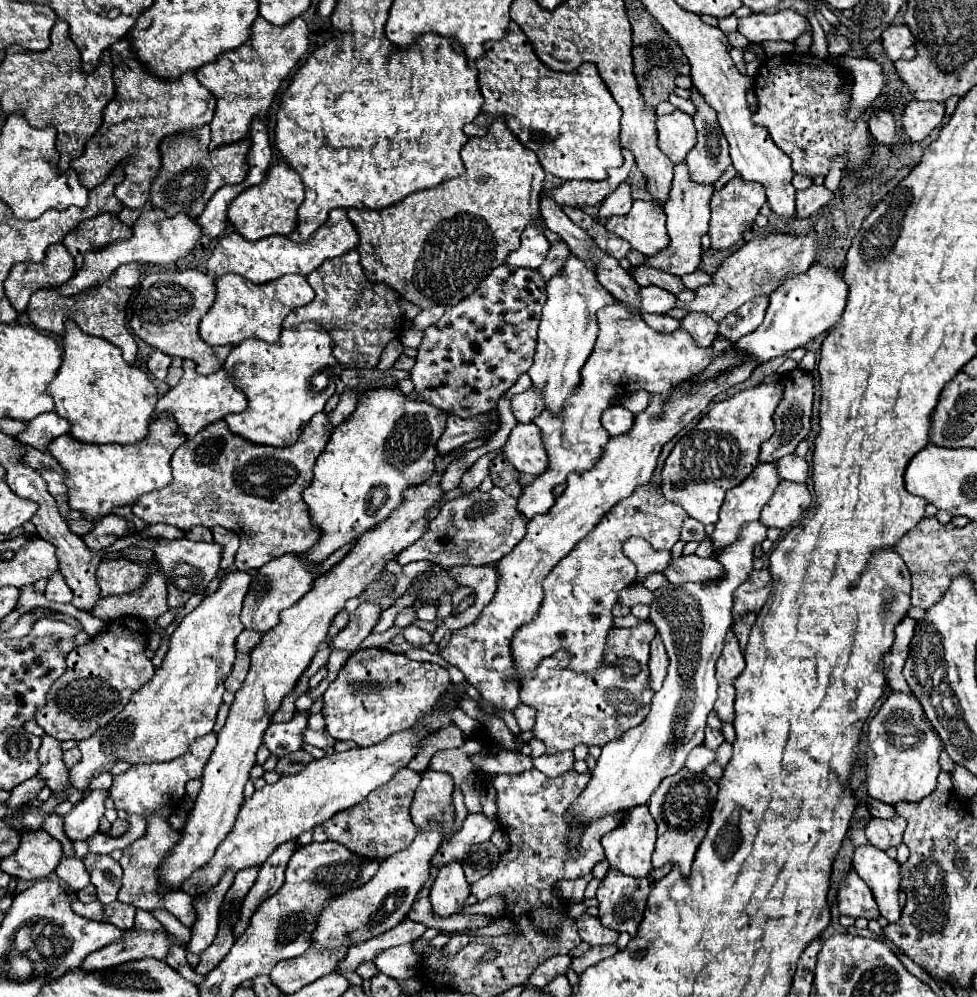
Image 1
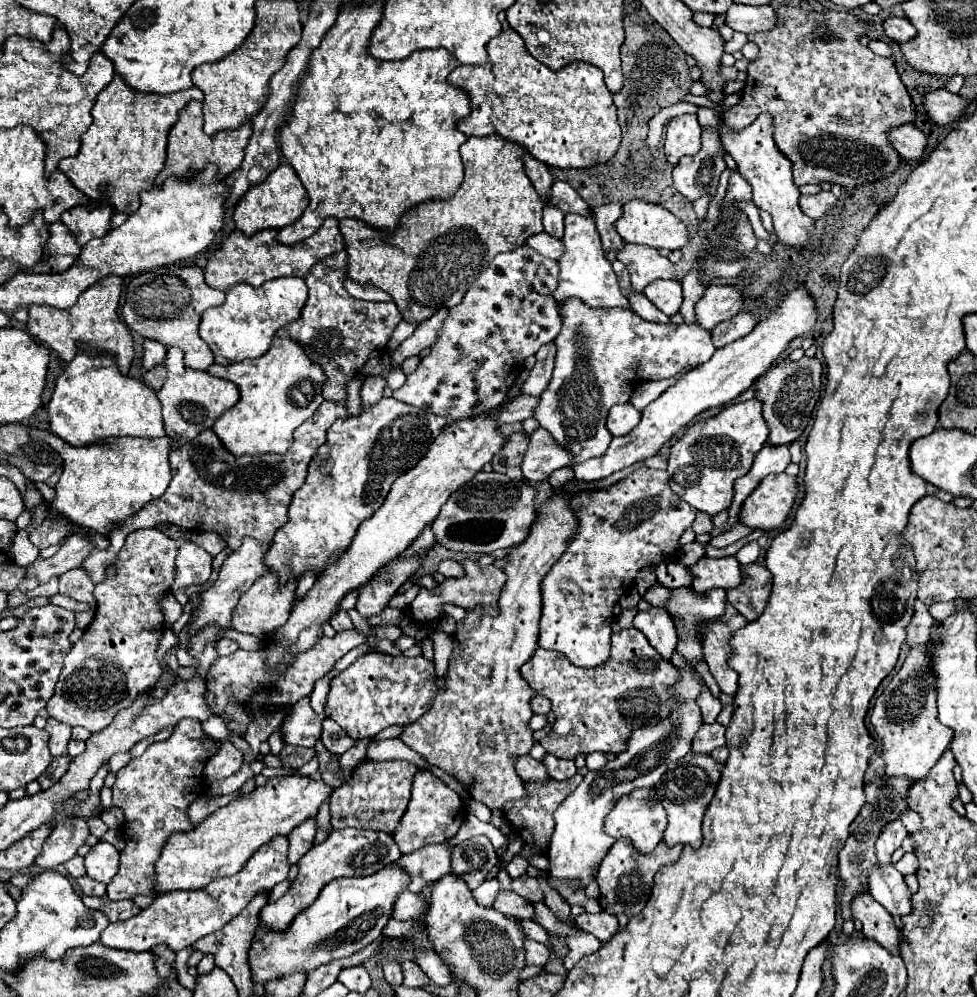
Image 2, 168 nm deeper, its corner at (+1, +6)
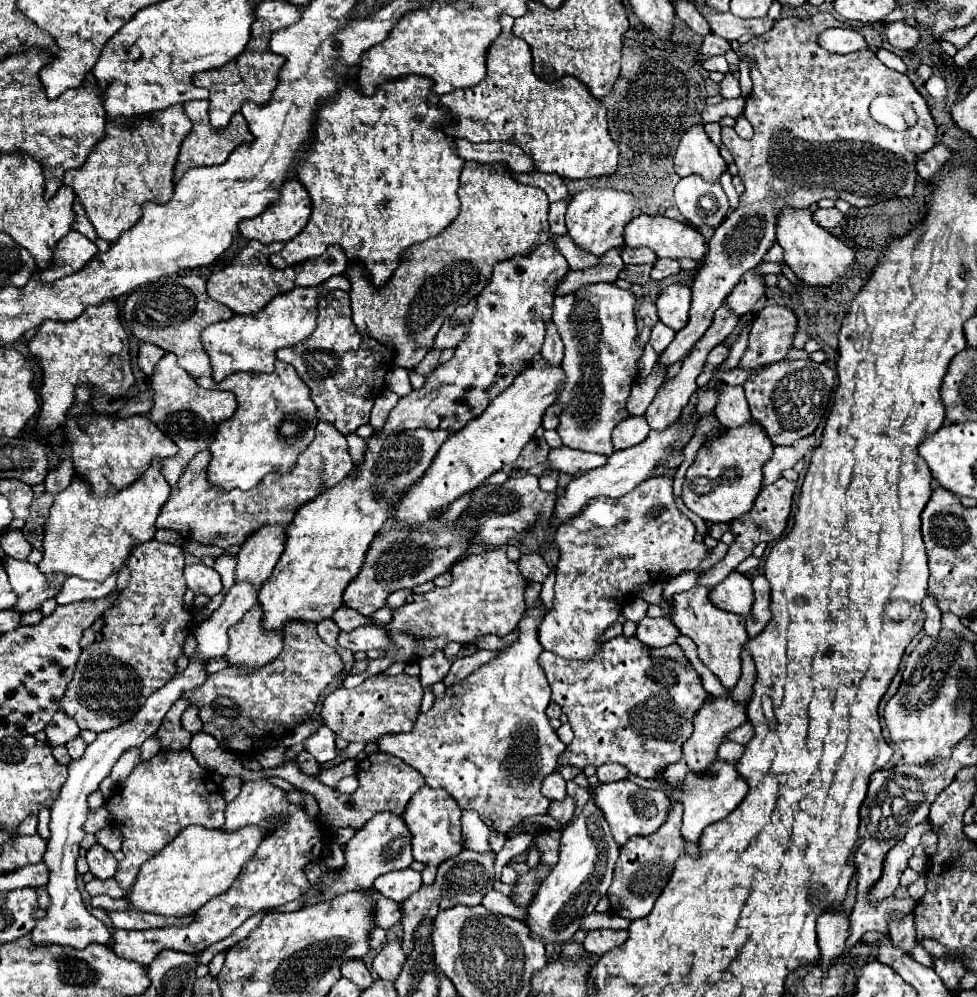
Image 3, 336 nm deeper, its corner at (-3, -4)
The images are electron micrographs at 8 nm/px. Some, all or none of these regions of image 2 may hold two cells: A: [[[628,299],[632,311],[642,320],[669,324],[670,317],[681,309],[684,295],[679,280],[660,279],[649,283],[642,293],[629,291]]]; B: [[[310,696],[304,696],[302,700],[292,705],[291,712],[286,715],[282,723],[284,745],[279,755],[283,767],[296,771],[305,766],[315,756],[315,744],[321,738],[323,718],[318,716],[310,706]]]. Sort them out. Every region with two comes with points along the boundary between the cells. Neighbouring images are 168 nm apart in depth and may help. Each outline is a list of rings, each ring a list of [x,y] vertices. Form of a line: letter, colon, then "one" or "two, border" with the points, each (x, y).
A: two, border (641, 293), (655, 306), (669, 317)
B: two, border (284, 744), (291, 743), (312, 748)

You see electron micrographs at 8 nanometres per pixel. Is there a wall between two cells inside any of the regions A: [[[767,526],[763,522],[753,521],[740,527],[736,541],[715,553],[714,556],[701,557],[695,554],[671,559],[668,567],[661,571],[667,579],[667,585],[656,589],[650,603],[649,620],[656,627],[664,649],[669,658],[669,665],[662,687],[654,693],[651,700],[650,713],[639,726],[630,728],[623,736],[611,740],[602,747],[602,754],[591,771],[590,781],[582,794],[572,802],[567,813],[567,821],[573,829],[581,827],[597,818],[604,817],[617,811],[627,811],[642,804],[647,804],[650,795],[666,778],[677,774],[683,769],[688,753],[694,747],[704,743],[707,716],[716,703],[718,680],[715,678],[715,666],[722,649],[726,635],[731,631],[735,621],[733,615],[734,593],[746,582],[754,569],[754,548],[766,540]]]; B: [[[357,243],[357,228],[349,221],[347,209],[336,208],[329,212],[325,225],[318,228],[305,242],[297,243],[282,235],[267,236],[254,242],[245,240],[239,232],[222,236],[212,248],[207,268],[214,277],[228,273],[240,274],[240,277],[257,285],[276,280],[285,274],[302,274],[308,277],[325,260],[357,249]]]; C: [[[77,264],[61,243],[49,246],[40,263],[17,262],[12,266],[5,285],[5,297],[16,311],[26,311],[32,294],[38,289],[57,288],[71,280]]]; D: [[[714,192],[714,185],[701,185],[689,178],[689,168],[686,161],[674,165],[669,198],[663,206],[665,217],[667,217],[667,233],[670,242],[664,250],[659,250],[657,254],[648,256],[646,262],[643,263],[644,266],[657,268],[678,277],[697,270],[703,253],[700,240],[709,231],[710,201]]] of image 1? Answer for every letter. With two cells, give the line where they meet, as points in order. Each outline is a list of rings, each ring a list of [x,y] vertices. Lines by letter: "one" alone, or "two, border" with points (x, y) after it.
A: two, border (714, 555), (722, 569), (717, 578), (679, 584), (667, 581)
B: one
C: one
D: one

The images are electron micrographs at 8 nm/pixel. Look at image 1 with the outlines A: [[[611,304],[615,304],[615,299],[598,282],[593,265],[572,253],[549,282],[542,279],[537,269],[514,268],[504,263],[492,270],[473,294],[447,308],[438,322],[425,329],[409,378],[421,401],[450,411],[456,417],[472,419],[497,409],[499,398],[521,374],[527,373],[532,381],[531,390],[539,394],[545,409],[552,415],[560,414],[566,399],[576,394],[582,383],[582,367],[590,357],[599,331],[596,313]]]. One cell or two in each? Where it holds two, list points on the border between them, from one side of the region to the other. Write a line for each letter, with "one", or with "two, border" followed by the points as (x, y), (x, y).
A: two, border (547, 282), (545, 284), (546, 299), (540, 311), (532, 363), (527, 372)

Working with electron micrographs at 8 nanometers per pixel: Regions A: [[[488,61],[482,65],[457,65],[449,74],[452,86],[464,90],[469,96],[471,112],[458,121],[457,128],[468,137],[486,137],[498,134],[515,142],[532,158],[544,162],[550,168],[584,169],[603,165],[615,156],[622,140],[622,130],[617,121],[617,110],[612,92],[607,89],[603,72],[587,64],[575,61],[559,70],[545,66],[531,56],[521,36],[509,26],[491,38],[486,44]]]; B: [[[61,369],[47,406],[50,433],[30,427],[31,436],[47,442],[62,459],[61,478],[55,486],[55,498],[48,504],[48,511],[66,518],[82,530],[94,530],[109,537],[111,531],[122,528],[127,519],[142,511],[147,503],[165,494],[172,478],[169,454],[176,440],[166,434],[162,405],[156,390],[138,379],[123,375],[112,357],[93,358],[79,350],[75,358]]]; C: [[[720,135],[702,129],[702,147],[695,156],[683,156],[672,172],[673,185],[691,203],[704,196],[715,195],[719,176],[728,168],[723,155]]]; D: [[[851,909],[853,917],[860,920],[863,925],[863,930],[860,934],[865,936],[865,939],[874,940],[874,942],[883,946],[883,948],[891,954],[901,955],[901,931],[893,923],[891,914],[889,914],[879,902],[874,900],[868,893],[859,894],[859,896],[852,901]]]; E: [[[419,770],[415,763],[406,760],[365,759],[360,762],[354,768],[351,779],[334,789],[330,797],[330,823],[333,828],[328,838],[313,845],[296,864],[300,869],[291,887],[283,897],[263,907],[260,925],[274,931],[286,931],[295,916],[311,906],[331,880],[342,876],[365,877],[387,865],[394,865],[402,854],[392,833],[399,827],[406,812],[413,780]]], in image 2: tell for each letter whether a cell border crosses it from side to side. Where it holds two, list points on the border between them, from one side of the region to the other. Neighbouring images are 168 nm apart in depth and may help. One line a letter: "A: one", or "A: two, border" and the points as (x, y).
A: one
B: two, border (50, 433), (77, 446), (123, 436), (166, 436)
C: one
D: one
E: two, border (332, 829), (350, 826), (391, 833)

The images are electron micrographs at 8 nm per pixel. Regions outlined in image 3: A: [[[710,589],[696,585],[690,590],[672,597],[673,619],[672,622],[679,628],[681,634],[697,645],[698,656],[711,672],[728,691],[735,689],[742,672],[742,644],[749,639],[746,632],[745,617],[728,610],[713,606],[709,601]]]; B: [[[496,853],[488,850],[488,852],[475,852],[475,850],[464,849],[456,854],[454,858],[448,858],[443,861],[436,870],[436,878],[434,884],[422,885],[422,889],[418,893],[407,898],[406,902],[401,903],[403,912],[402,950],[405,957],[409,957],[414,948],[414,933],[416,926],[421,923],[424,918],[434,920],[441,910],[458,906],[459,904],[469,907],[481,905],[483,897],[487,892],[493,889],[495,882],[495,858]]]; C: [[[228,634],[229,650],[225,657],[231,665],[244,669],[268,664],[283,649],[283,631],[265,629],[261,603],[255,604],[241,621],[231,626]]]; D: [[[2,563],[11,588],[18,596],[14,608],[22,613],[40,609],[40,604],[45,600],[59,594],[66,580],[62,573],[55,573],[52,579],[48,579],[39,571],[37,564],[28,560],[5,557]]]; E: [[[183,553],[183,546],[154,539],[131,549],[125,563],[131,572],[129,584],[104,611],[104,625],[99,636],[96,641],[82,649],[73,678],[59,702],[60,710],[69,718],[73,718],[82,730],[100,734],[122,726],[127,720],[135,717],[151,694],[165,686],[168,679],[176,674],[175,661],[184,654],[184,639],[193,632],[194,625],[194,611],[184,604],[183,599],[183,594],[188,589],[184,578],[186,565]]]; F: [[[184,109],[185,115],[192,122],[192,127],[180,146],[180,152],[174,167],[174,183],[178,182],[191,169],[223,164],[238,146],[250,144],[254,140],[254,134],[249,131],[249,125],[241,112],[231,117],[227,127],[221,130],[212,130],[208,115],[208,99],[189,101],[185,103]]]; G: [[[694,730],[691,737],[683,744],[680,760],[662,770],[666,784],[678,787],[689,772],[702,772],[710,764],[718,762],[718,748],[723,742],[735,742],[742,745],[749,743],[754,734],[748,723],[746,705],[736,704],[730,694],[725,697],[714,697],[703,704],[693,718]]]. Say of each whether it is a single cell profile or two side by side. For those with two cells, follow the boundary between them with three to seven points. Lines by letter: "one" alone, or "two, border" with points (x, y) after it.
A: one
B: one
C: one
D: one
E: one
F: one
G: two, border (746, 721), (732, 727), (723, 736), (724, 741)

